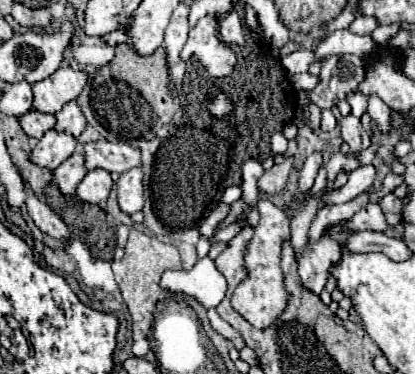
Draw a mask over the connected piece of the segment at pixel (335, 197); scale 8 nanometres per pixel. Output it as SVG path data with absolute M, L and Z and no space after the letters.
M371 165L361 167L361 169L355 169L355 171L349 175L349 181L347 181L345 187L341 187L339 191L333 189L333 191L329 191L329 193L325 195L325 205L353 201L355 197L359 197L359 195L363 195L365 191L371 189L373 177L375 177L375 167L371 167Z

